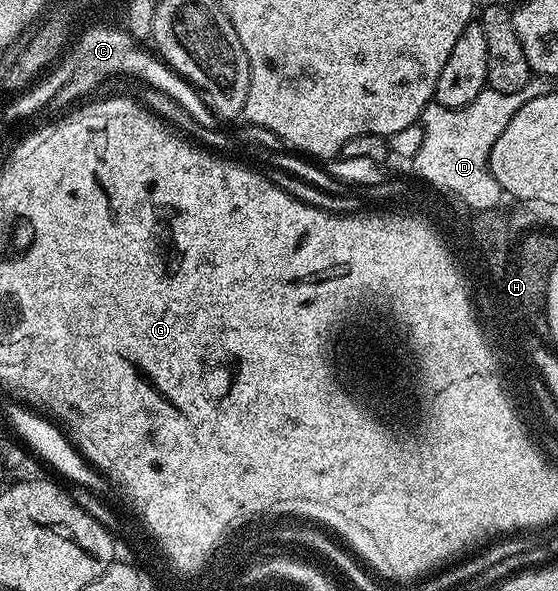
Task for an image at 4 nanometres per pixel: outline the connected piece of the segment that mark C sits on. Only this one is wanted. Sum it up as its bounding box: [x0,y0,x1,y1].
[47,25,213,128]

